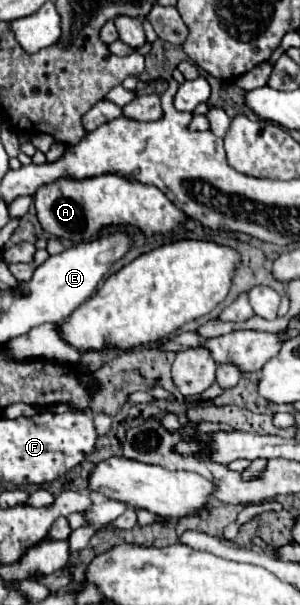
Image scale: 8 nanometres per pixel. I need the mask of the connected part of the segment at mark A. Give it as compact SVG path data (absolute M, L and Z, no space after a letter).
M106 173L88 179L62 177L54 183L42 185L34 193L34 205L38 221L44 231L68 239L72 243L90 241L104 225L136 225L146 235L166 233L184 221L184 213L168 201L168 197L154 185L130 181L122 175Z

